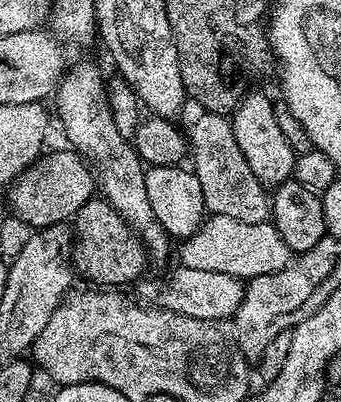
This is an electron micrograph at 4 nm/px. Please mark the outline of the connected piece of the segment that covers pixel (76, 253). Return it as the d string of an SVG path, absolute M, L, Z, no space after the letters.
M103 198L88 200L77 210L74 217L74 247L70 259L75 271L93 280L96 286L124 286L120 284L138 279L144 267L150 264L150 257L144 243L136 236L136 231Z

